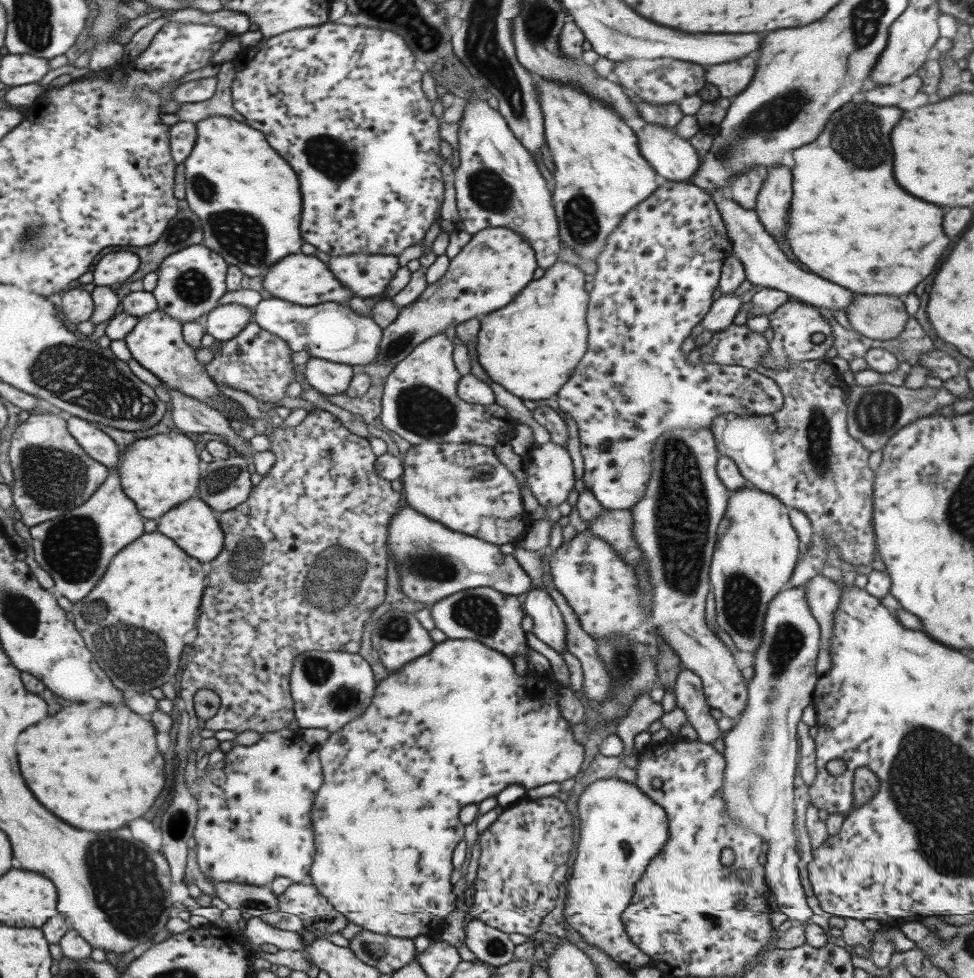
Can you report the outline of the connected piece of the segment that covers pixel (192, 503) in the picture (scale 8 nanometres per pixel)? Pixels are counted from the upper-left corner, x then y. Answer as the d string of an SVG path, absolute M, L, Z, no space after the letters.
M195 496L190 501L174 506L164 516L160 516L157 520L157 531L174 539L174 542L178 543L178 546L192 558L204 563L212 562L224 548L224 531L216 515L217 513L210 506Z

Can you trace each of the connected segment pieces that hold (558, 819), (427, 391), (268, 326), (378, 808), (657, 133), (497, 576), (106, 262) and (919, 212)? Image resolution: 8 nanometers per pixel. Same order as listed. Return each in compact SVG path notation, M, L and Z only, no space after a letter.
M555 796L544 797L538 799L522 798L518 802L504 808L498 818L481 834L479 834L477 840L480 843L480 860L478 860L478 874L476 874L476 893L468 908L465 909L468 919L477 919L484 922L487 926L492 926L498 930L506 932L506 934L524 934L524 936L531 936L536 934L540 930L540 925L543 922L543 918L550 914L556 908L556 900L560 894L560 886L564 882L568 881L572 872L572 862L576 858L576 819L572 819L574 816L568 811L568 804L560 801Z
M446 334L430 336L387 376L381 401L381 423L411 445L426 441L436 443L471 443L486 447L510 444L518 420L498 404L469 404L457 394L461 375L452 360L452 341Z
M271 297L262 299L253 311L254 320L260 328L286 341L292 352L306 350L310 356L352 367L374 363L380 352L383 328L378 326L371 316L354 312L348 304L330 302L316 306L300 306Z
M450 640L436 643L428 654L408 662L406 670L398 670L396 676L388 676L378 684L378 694L374 694L372 704L366 712L352 722L348 722L338 732L332 732L324 745L318 746L318 758L322 763L324 782L316 792L312 804L312 831L314 831L317 856L315 857L310 877L317 892L326 897L337 912L342 913L348 922L386 936L410 938L439 936L447 917L456 910L455 888L452 886L453 853L456 846L463 841L464 826L459 819L459 812L466 804L479 804L490 796L498 796L506 786L521 784L525 789L536 788L550 782L564 782L574 778L584 764L584 747L574 739L572 725L566 720L560 707L558 696L563 686L557 679L536 675L534 672L520 676L516 672L510 657L474 640Z
M647 124L635 134L642 157L661 180L688 183L703 164L690 141L670 128Z
M406 506L392 516L386 532L386 547L390 557L394 558L395 566L399 573L401 590L410 599L418 602L426 602L430 605L461 590L478 589L479 587L492 588L504 594L526 594L532 588L531 578L526 570L523 570L513 554L503 554L500 547L490 542L484 542L480 538L468 536L460 532L454 532L450 528L426 518Z
M130 251L108 253L94 265L93 282L98 286L126 282L138 270L140 262L140 257Z
M848 104L846 108L840 108L840 112L833 112L830 120L826 122L822 134L810 142L796 148L792 152L794 159L794 168L791 170L792 180L792 200L790 202L790 210L788 212L788 230L786 230L786 240L790 243L790 248L803 266L808 266L809 270L814 274L834 282L853 293L857 294L888 294L888 296L906 296L910 294L926 276L930 276L932 272L936 272L938 264L942 262L942 258L948 254L950 248L950 238L944 234L942 230L942 220L944 220L944 210L940 206L928 204L924 200L918 200L914 196L910 196L906 190L902 190L898 186L898 182L894 180L894 172L892 172L892 152L890 152L890 130L898 124L898 120L902 118L902 110L900 108L880 108L874 104Z

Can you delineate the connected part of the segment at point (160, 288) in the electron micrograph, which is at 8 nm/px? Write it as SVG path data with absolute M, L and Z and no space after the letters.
M196 244L166 257L156 272L157 285L152 290L158 308L182 324L203 321L204 317L218 306L218 300L226 290L227 262L214 250Z

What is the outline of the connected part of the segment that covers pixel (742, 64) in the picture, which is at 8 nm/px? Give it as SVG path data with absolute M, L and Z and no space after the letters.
M740 58L736 62L726 62L718 66L708 68L707 82L714 84L719 91L720 96L724 98L733 98L740 94L754 78L758 66L756 58Z

